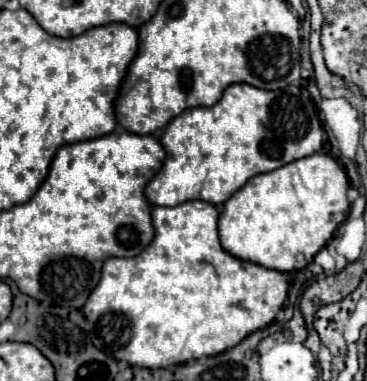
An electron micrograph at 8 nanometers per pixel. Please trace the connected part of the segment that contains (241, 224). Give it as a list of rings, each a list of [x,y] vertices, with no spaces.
[[[312,154],[300,160],[294,160],[278,170],[258,174],[242,186],[234,196],[230,196],[220,212],[218,218],[218,234],[222,248],[238,260],[248,260],[260,264],[264,268],[272,268],[278,272],[294,272],[306,268],[316,252],[332,240],[336,228],[346,220],[350,210],[348,200],[348,176],[344,168],[328,154]]]

